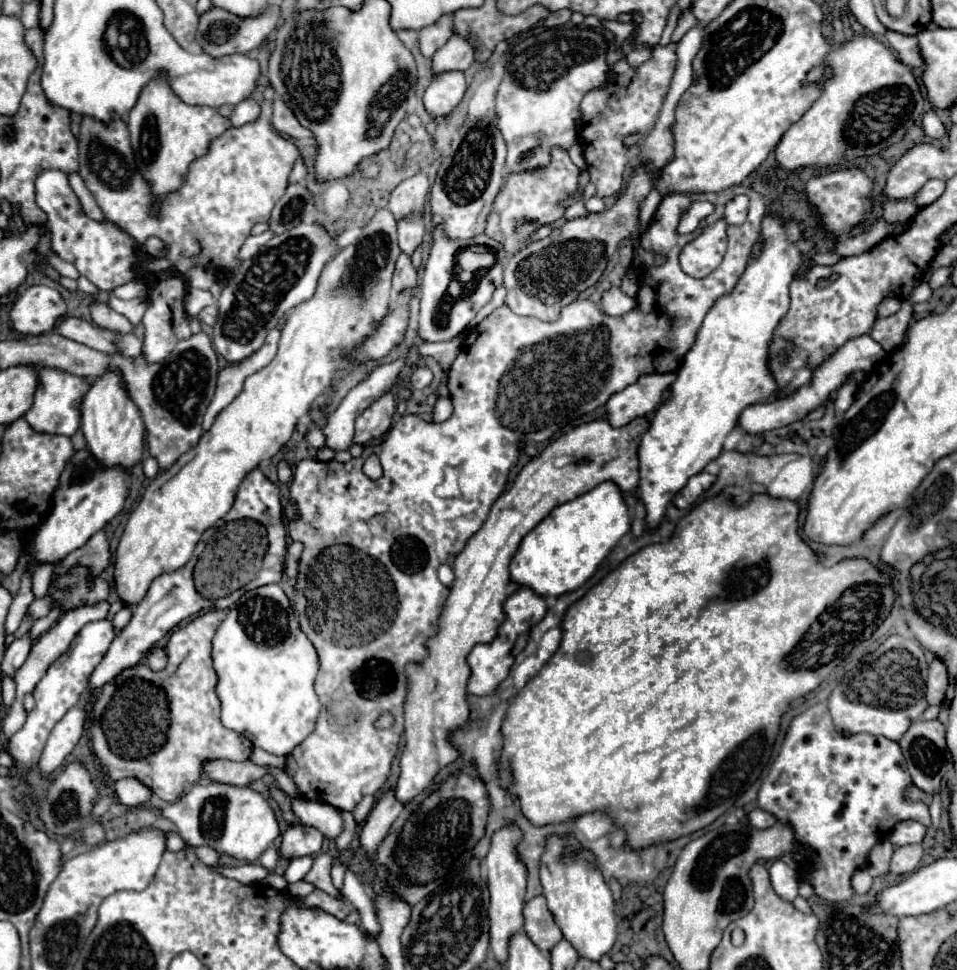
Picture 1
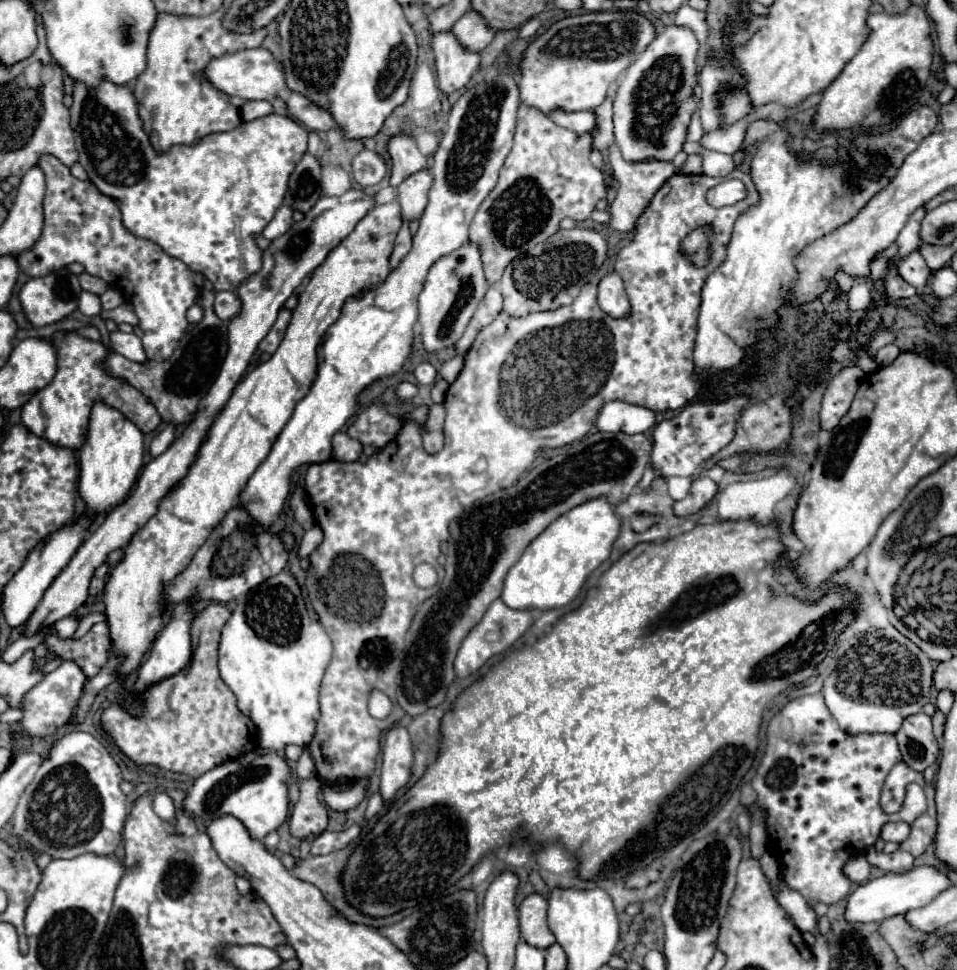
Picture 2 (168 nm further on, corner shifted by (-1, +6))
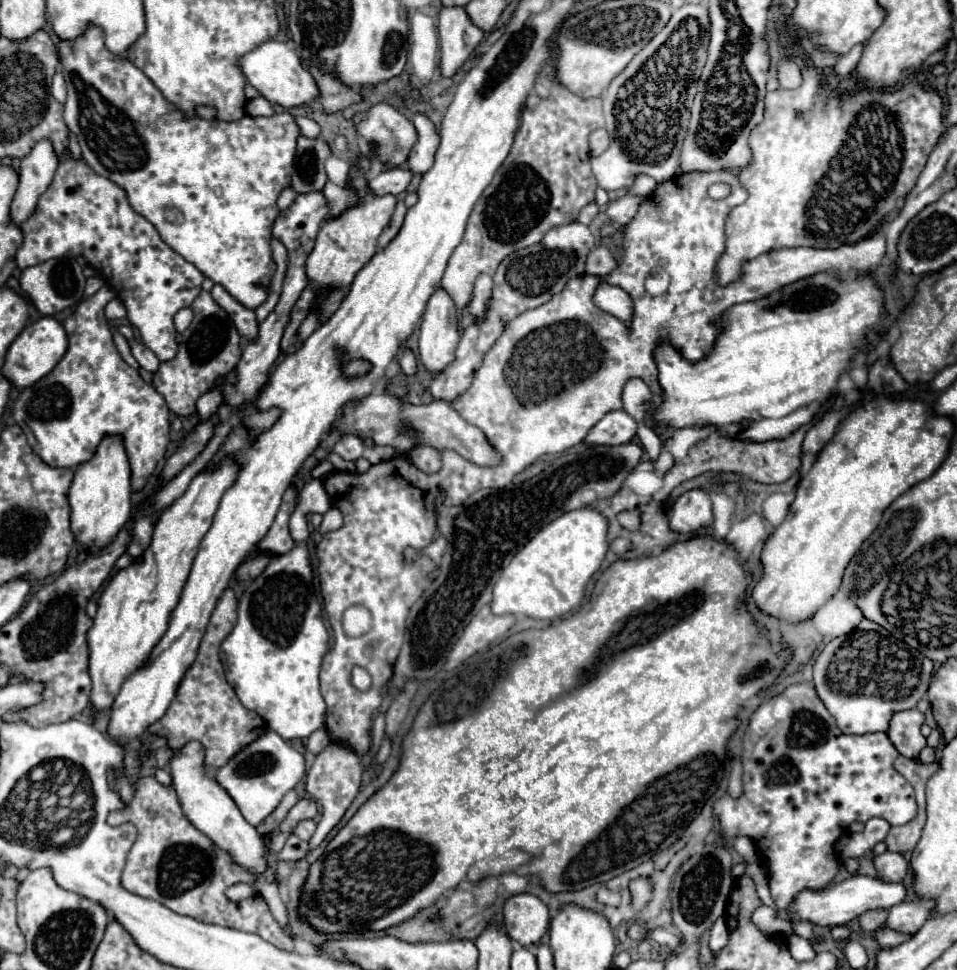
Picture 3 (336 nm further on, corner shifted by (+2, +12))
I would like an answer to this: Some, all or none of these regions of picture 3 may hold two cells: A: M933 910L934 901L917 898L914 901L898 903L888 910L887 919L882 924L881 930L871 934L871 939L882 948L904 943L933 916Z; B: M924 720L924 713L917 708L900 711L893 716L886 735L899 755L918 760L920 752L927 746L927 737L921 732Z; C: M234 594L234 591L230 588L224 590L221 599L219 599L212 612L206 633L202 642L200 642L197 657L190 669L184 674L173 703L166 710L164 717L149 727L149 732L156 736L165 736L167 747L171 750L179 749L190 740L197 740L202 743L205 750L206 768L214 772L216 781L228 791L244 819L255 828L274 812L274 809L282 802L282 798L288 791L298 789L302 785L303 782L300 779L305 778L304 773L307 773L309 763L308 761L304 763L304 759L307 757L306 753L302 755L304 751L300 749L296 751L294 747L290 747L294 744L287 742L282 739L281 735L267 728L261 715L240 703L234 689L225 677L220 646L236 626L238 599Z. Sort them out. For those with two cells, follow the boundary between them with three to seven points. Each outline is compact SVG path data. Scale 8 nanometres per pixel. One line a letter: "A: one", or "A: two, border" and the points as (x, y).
A: two, border (881, 930), (891, 929), (897, 933), (907, 933), (910, 935)
B: one
C: two, border (267, 728), (222, 766), (213, 771)

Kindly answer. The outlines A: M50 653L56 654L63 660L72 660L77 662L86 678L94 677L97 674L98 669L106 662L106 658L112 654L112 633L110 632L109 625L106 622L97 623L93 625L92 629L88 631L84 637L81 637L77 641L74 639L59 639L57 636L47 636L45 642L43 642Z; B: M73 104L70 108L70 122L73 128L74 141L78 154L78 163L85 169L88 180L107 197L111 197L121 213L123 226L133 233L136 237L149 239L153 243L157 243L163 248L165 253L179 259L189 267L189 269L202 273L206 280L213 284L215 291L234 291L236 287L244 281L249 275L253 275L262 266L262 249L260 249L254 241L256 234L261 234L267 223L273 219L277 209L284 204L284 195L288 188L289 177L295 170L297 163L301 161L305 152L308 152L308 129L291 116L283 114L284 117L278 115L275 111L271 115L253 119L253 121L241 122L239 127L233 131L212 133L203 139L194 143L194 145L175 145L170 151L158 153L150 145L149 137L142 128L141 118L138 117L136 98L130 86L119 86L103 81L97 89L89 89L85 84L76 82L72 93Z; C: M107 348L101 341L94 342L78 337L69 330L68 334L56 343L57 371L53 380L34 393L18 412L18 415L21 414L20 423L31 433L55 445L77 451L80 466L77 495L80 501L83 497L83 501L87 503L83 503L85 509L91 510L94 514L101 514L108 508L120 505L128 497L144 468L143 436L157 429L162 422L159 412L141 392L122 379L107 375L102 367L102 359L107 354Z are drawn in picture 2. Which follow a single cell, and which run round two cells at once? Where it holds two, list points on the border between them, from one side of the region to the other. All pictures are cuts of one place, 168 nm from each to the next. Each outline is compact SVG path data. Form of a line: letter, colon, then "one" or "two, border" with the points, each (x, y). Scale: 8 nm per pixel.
A: one
B: one
C: two, border (144, 433), (118, 408), (97, 399), (89, 411), (84, 441), (77, 451)

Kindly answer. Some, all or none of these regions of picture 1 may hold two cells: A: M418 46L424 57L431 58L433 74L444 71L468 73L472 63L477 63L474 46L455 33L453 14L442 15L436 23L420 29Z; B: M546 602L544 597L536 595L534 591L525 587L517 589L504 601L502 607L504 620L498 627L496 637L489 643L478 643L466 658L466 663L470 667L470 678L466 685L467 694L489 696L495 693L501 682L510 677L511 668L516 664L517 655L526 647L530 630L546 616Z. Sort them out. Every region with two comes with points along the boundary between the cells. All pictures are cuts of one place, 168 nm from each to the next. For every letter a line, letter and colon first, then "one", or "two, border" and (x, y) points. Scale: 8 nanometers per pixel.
A: two, border (454, 32), (443, 45), (431, 58)
B: one

